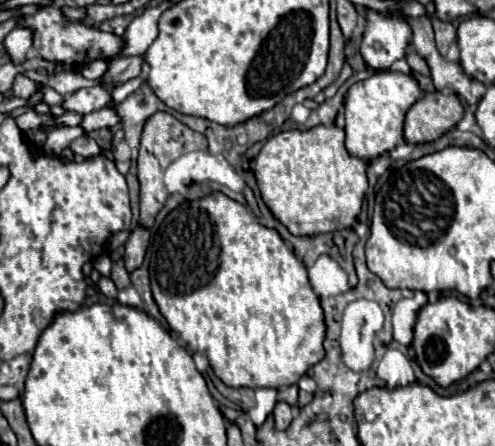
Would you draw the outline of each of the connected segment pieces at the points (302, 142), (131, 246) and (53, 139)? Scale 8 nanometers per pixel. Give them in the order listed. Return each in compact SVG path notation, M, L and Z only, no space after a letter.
M318 125L306 131L282 131L270 137L254 159L254 177L258 181L262 201L268 205L270 213L296 237L316 237L320 233L350 229L362 209L364 193L368 189L366 169L365 161L348 155L344 147L344 129L336 125Z
M138 225L130 233L130 237L126 241L126 255L124 255L124 263L126 263L128 271L134 271L136 267L142 265L142 259L144 259L146 247L148 247L148 239L150 239L150 231L142 225Z
M60 127L60 129L50 129L46 143L44 143L44 153L52 157L60 157L66 145L70 145L76 137L86 135L82 127Z

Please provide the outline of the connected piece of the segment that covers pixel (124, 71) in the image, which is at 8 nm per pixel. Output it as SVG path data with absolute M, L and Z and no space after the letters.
M120 57L120 59L110 59L108 61L108 69L106 73L100 77L100 85L108 91L112 91L114 87L140 77L142 75L142 65L144 59L142 57Z

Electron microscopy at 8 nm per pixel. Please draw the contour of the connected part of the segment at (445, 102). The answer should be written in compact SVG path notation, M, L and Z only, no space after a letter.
M424 93L406 113L404 137L408 143L428 143L454 129L464 107L456 93Z

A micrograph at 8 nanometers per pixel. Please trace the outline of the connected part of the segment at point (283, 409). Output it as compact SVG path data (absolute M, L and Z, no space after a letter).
M278 403L274 409L274 425L276 429L286 429L292 421L292 407L286 403Z

